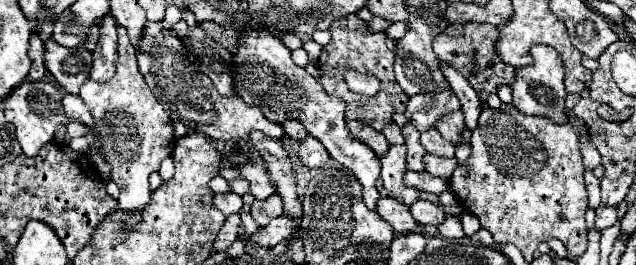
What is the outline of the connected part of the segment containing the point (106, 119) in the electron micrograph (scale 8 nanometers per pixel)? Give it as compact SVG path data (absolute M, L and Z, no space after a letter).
M117 27L119 33L119 59L115 75L105 81L85 81L79 97L87 105L95 121L95 131L101 141L101 157L111 167L111 179L119 185L119 209L137 211L149 203L149 175L159 169L161 161L173 153L173 121L163 111L151 89L147 87L143 75L137 69L135 47L125 35L125 27Z

